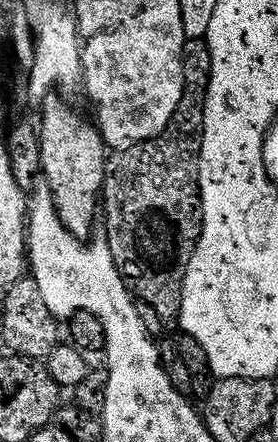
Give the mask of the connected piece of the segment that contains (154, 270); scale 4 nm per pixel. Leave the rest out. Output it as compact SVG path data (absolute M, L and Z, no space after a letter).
M184 95L179 101L179 108L175 111L164 129L156 137L150 137L148 141L137 143L133 147L122 150L118 154L119 162L114 162L113 172L109 177L109 193L111 189L111 206L107 209L107 233L105 240L108 243L109 251L112 252L112 261L116 265L117 271L123 280L129 283L130 290L139 301L149 303L153 311L157 311L160 319L178 318L179 308L181 307L181 291L183 290L183 276L189 267L189 259L199 242L199 236L203 231L203 211L202 199L199 197L199 143L203 135L203 106L198 100L194 101L191 95Z

